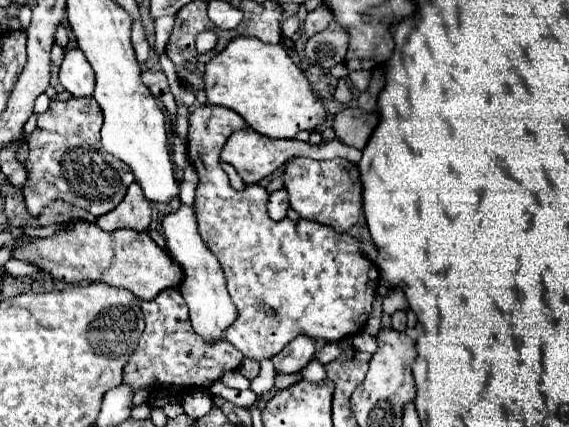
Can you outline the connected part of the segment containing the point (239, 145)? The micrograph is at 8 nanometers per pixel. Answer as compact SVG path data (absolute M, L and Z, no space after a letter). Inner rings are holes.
M245 128L245 130L239 130L239 132L231 134L227 144L221 150L221 160L233 164L245 184L259 182L261 178L269 176L271 172L275 172L279 166L283 166L291 158L299 158L299 156L309 156L313 160L329 160L329 158L341 156L341 158L351 160L353 164L357 164L361 160L361 150L355 150L355 148L349 148L349 146L341 144L337 138L331 140L331 142L321 142L319 146L311 146L307 142L297 142L297 140L275 140L275 138L269 138L269 136L263 136L263 134L255 132L251 128Z

